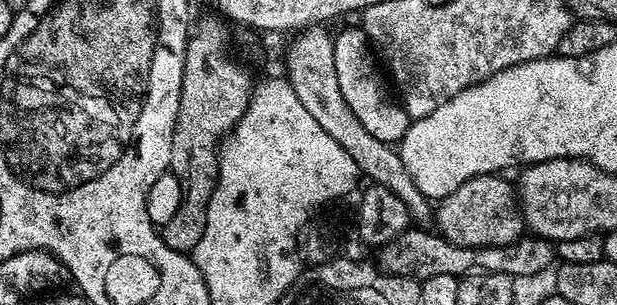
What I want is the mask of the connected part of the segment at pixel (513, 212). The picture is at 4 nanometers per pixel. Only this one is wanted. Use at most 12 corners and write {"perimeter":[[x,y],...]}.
{"perimeter":[[475,176],[434,208],[454,246],[506,246],[525,235],[517,189]]}

